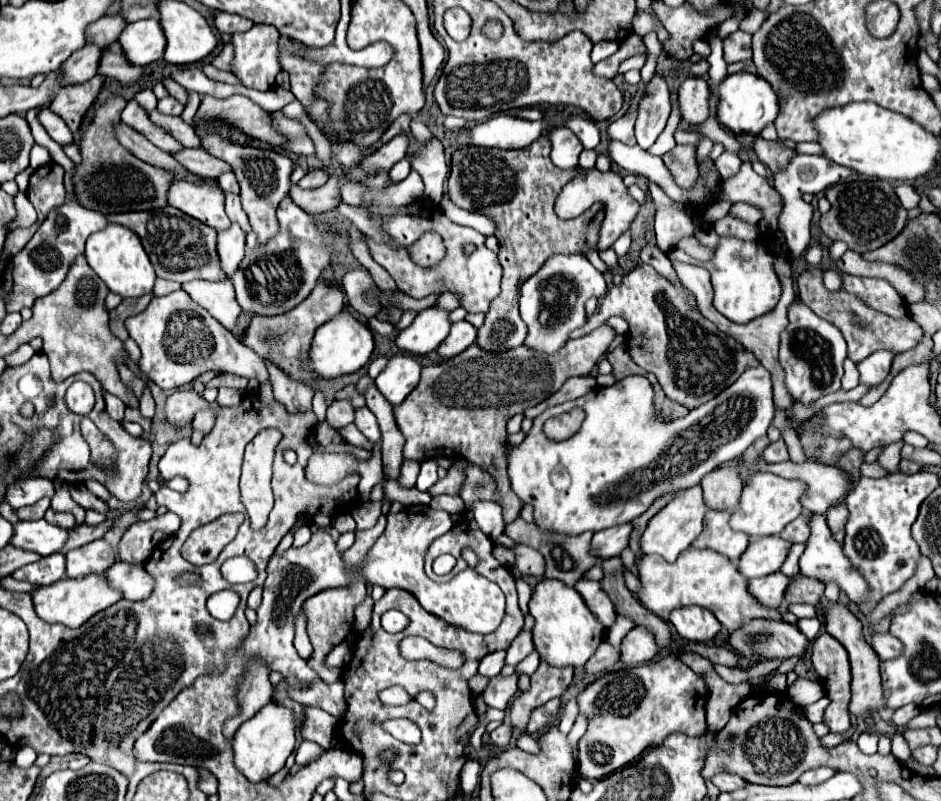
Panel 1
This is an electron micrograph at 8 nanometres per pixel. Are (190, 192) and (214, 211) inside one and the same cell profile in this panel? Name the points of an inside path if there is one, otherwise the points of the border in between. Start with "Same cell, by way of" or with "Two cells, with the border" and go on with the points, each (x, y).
Same cell, by way of (206, 195)

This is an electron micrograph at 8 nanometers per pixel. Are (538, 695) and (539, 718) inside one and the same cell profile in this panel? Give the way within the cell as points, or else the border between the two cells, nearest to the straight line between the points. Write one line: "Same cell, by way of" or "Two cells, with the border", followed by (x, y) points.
Two cells, with the border (525, 732), (525, 726), (529, 718), (529, 712), (532, 712), (533, 708), (541, 707), (542, 705), (545, 705), (548, 701), (561, 697)

